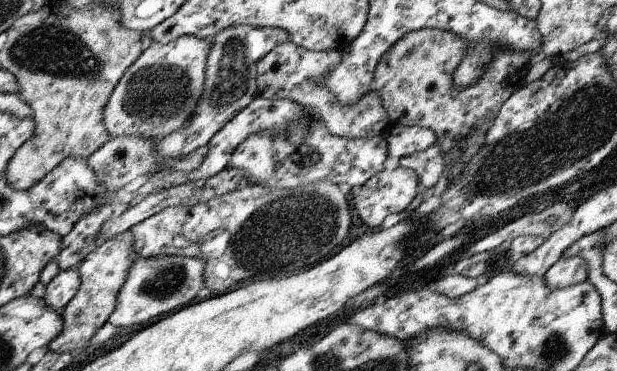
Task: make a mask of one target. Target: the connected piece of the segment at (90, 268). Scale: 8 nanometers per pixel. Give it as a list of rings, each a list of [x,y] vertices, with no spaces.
[[[127,230],[95,247],[80,263],[77,270],[82,279],[81,290],[63,310],[64,330],[47,346],[49,350],[73,355],[73,350],[85,350],[89,346],[89,340],[93,338],[93,334],[115,312],[120,291],[126,284],[130,269],[139,258],[143,258],[133,244],[134,236],[131,231]]]

